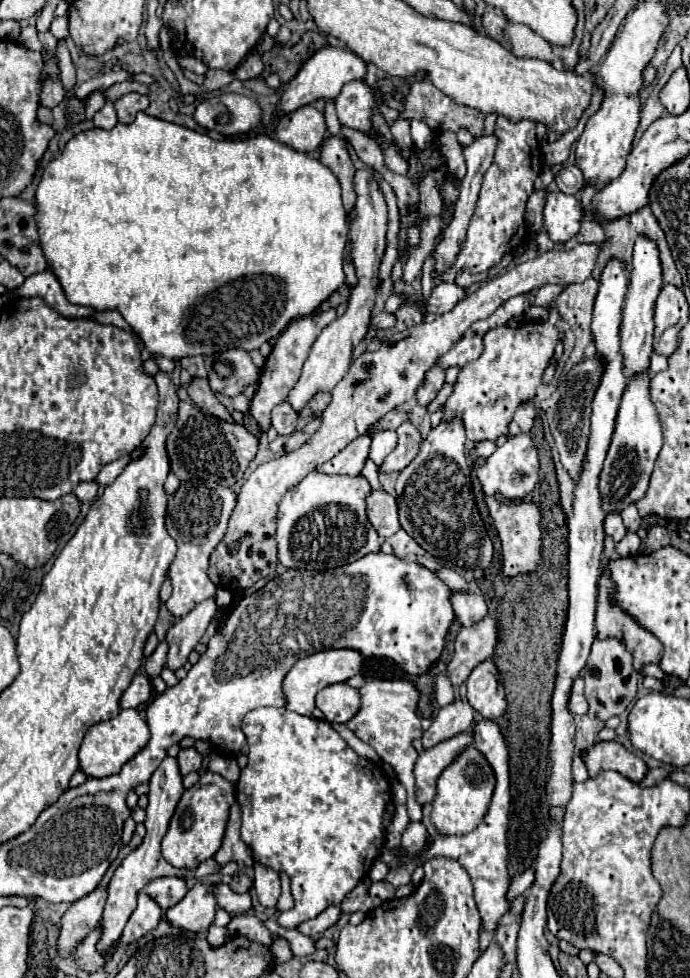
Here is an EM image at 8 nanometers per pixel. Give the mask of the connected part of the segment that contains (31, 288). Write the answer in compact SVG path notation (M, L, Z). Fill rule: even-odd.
M44 270L40 274L30 276L20 288L16 288L20 296L40 296L46 300L48 306L52 306L56 312L60 312L66 318L90 318L96 310L88 306L76 306L70 304L58 278L52 270Z

